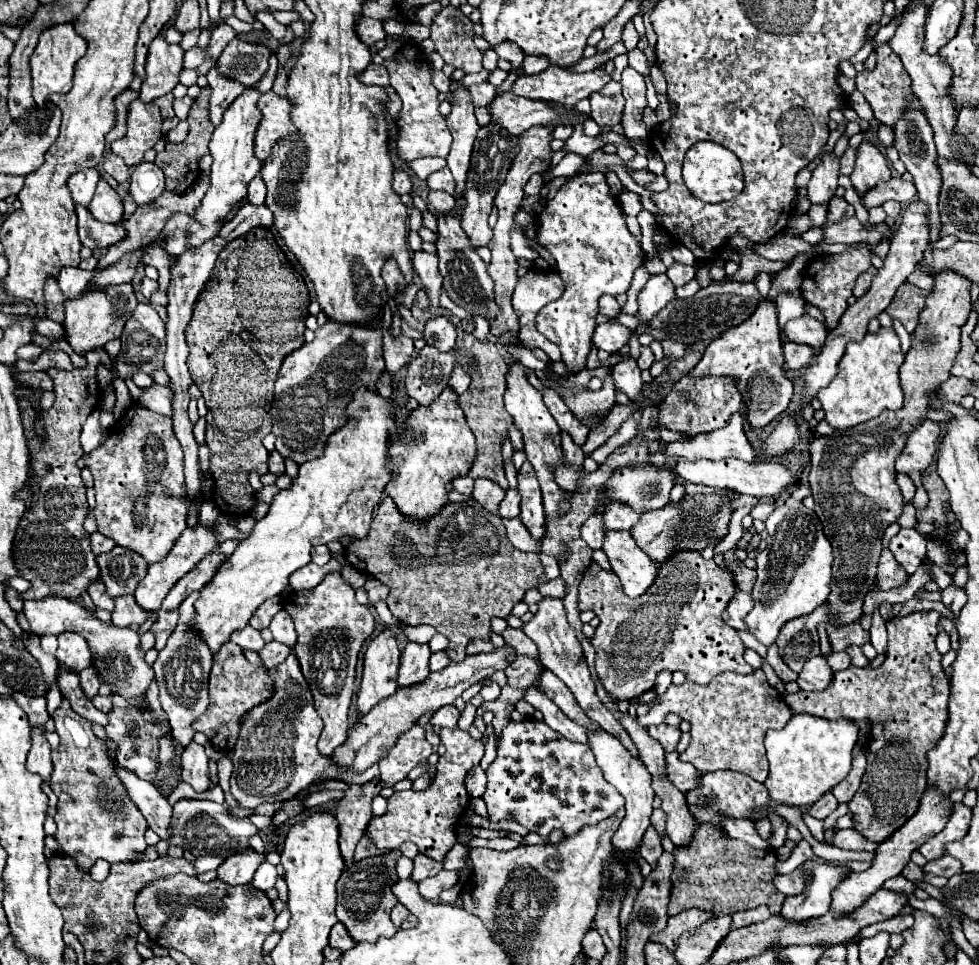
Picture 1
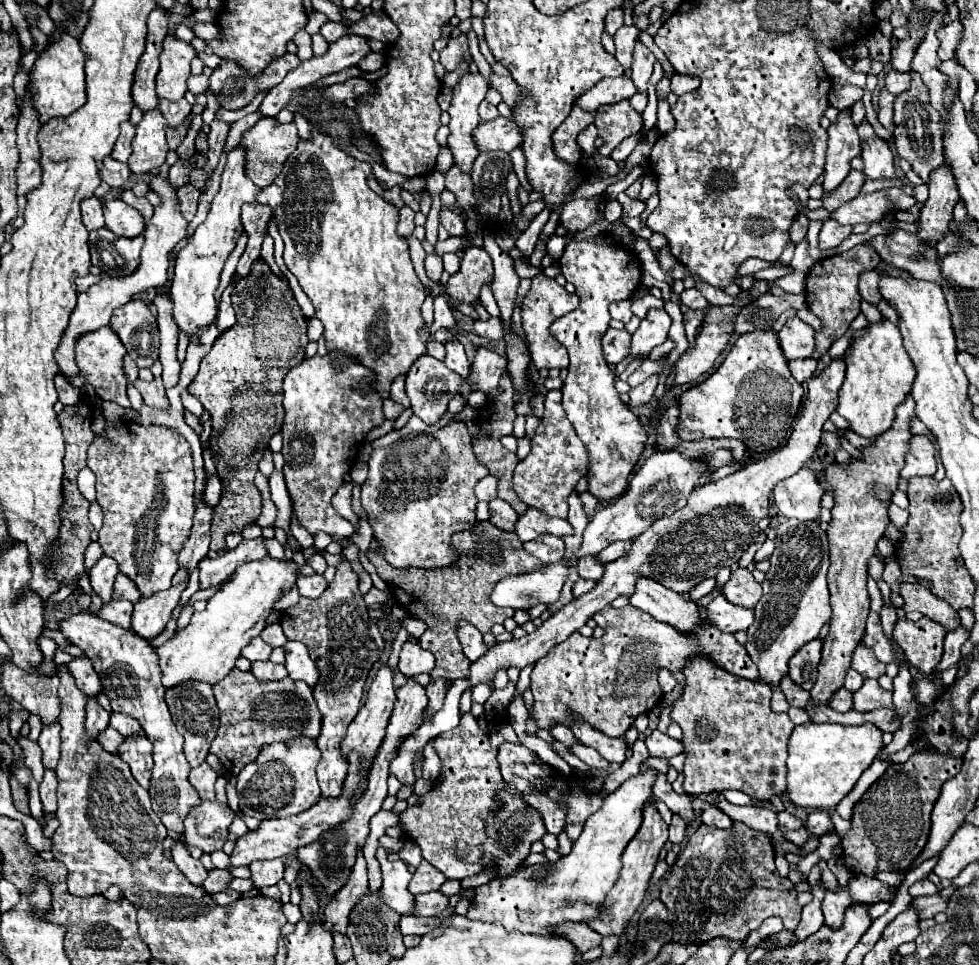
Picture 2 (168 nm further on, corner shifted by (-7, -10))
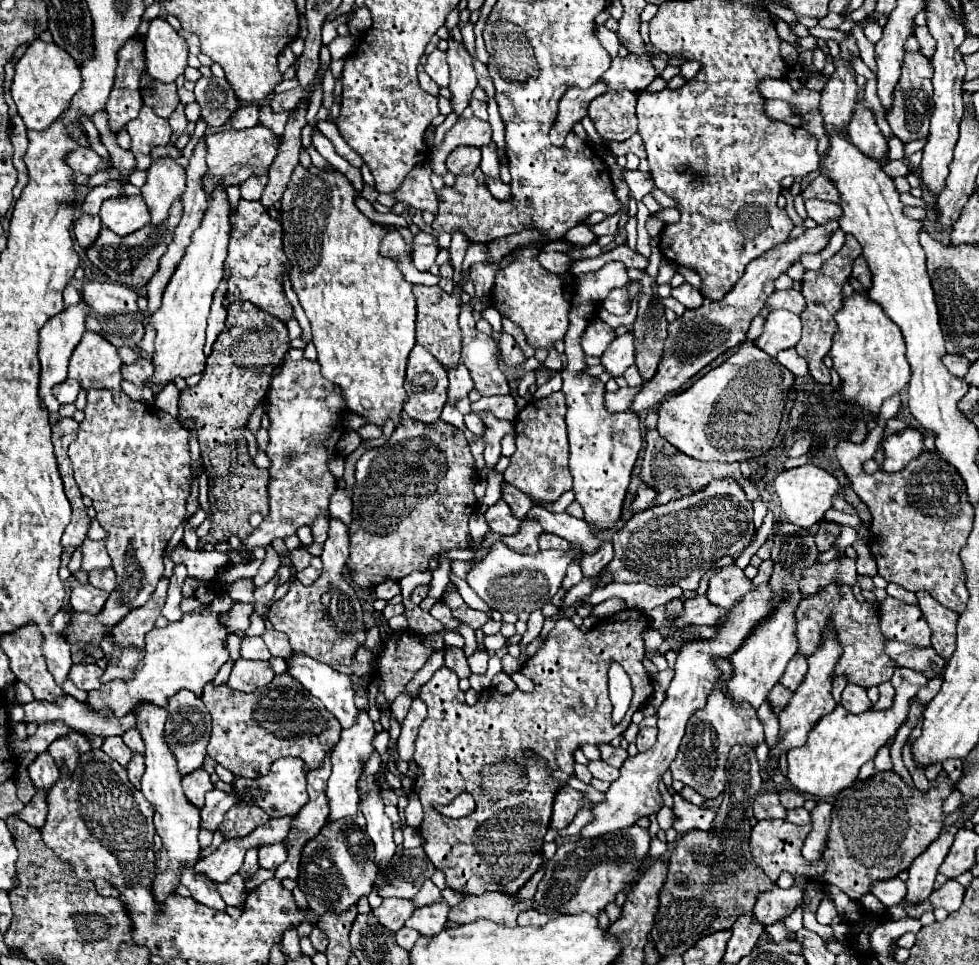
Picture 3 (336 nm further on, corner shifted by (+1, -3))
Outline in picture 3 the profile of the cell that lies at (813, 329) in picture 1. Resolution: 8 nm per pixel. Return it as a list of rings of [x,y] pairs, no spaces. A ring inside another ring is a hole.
[[[773,311],[769,319],[765,321],[765,329],[761,337],[755,341],[759,349],[763,349],[767,355],[775,357],[783,349],[791,349],[801,339],[801,319],[795,313],[789,311]]]

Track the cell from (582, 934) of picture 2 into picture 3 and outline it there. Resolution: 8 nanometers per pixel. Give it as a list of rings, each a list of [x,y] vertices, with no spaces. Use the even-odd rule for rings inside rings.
[[[535,909],[521,911],[519,917],[517,917],[517,923],[519,925],[539,925],[539,913]]]

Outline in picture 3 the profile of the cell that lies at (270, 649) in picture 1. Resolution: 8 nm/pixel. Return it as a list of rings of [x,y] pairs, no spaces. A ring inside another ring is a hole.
[[[239,659],[235,661],[231,675],[227,679],[227,685],[235,691],[243,691],[243,693],[253,693],[259,687],[265,687],[271,683],[273,679],[273,671],[269,667],[267,661],[247,661],[247,659]]]

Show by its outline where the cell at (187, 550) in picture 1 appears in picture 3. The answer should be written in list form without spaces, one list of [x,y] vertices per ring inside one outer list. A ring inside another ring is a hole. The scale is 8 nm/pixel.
[[[161,579],[155,593],[151,595],[147,607],[139,607],[131,611],[115,629],[113,629],[113,643],[119,647],[137,647],[143,649],[145,635],[155,627],[155,619],[161,615],[161,607],[167,597],[169,579]]]

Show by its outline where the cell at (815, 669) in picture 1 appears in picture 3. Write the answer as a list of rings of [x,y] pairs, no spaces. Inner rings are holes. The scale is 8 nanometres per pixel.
[[[847,685],[845,687],[841,705],[849,713],[865,713],[865,711],[869,711],[873,707],[873,703],[867,697],[867,691],[863,687],[857,687],[857,685]]]

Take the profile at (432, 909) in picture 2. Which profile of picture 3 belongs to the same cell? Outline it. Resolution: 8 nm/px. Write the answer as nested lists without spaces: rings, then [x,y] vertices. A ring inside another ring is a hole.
[[[383,899],[383,903],[377,909],[373,909],[373,915],[383,927],[395,933],[413,915],[413,911],[415,905],[411,899]]]

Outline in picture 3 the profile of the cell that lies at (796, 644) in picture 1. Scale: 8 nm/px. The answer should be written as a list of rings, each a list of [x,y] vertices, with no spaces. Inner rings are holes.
[[[795,655],[789,661],[789,665],[785,669],[785,675],[781,677],[781,685],[795,691],[801,685],[801,681],[805,679],[805,673],[807,673],[807,659],[801,657],[801,655]]]

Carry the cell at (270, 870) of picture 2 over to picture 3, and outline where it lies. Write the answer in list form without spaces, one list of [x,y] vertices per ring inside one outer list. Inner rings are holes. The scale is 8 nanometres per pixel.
[[[273,843],[273,845],[263,845],[259,849],[259,865],[263,869],[277,869],[281,863],[287,859],[287,849],[283,843]]]

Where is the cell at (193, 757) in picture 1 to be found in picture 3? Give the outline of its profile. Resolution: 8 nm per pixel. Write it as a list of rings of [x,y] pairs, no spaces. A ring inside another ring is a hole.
[[[205,769],[193,771],[193,775],[183,777],[183,791],[189,803],[193,803],[197,809],[205,805],[205,793],[213,789],[213,783],[209,781],[209,773]]]

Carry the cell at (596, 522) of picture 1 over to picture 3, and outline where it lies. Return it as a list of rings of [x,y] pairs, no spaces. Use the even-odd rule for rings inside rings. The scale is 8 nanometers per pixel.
[[[571,563],[569,569],[567,569],[567,575],[565,575],[563,583],[561,583],[561,587],[563,587],[565,591],[569,591],[569,589],[571,589],[573,585],[577,585],[581,579],[583,579],[583,575],[581,575],[581,567],[579,567],[579,563]]]

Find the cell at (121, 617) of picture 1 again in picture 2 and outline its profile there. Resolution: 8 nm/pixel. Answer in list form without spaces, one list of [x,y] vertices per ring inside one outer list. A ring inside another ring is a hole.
[[[119,600],[119,602],[111,602],[109,606],[103,606],[99,612],[97,612],[99,618],[111,622],[111,624],[117,624],[117,626],[123,626],[127,630],[131,630],[131,616],[133,616],[133,604],[131,602],[125,602],[125,600]]]

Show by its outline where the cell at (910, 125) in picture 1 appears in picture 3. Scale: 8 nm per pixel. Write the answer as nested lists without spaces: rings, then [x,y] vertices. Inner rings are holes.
[[[905,51],[905,59],[903,59],[903,67],[901,67],[901,79],[895,87],[895,95],[893,95],[893,107],[887,113],[887,121],[895,133],[895,137],[899,137],[903,143],[909,143],[913,139],[925,139],[929,135],[929,119],[933,113],[933,65],[927,57],[919,55],[919,53],[911,53]]]

